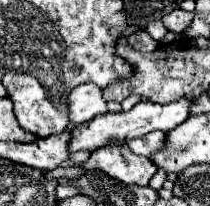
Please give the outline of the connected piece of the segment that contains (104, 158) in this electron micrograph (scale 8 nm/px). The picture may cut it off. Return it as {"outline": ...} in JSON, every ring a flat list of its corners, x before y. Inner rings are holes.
{"outline":[[104,146,90,154,86,170,98,170,122,184,148,186,158,168,148,158,132,154,128,146]]}

